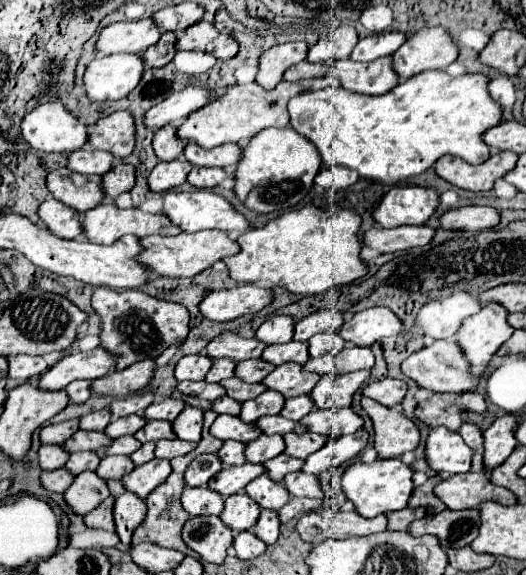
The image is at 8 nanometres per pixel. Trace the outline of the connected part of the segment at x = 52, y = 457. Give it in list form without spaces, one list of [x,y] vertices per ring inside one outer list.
[[[42,445],[38,453],[40,453],[40,467],[46,471],[64,467],[66,459],[70,457],[70,453],[62,445]]]

